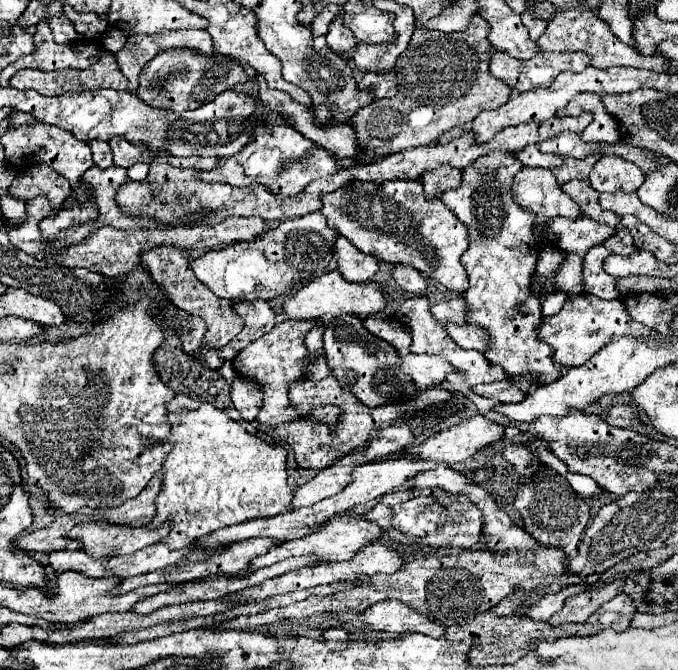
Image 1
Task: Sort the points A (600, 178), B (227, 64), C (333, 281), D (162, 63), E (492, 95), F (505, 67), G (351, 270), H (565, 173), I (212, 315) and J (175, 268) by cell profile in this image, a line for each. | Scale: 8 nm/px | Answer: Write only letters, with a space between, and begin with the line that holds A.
A
B D
C
E
F
G
H
I J

